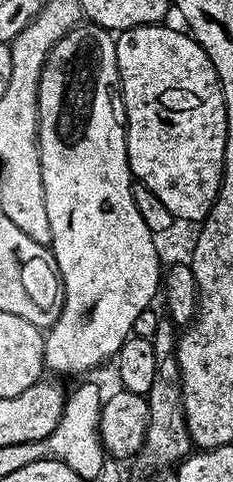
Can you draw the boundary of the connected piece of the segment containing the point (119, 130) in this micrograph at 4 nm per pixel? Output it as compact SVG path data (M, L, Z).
M89 22L79 23L73 28L48 54L42 67L42 77L38 83L38 153L40 166L44 178L44 206L48 206L48 226L52 230L49 249L52 253L53 263L62 278L62 313L58 315L55 324L50 325L45 333L46 355L45 367L55 368L58 372L86 372L106 359L117 357L120 346L132 335L134 323L140 310L151 307L160 292L160 285L164 275L163 265L159 263L156 248L153 246L153 233L144 226L144 218L140 218L140 210L136 210L134 201L134 184L130 174L130 163L126 153L126 125L120 115L122 108L122 93L118 83L118 63L116 62L115 37L109 28L102 28L99 24Z

